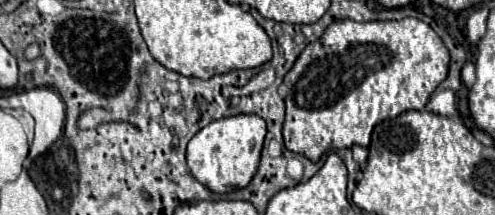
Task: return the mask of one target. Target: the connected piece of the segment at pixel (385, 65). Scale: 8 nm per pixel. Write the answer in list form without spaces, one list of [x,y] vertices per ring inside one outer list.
[[[342,18],[342,20],[334,20],[324,34],[308,44],[302,54],[298,56],[296,64],[292,66],[292,70],[284,76],[286,88],[288,88],[288,96],[286,96],[286,120],[284,120],[284,144],[290,152],[294,154],[302,154],[306,156],[310,162],[318,162],[322,158],[322,152],[330,152],[330,150],[340,150],[340,148],[350,148],[354,144],[358,146],[368,146],[371,141],[371,135],[374,126],[386,118],[396,118],[398,114],[406,112],[406,110],[422,110],[430,98],[430,94],[436,90],[436,86],[446,78],[448,74],[448,64],[450,64],[450,54],[448,48],[444,46],[444,42],[440,40],[440,36],[422,20],[418,18],[402,18],[402,20],[384,20],[384,22],[354,22],[350,18]]]

